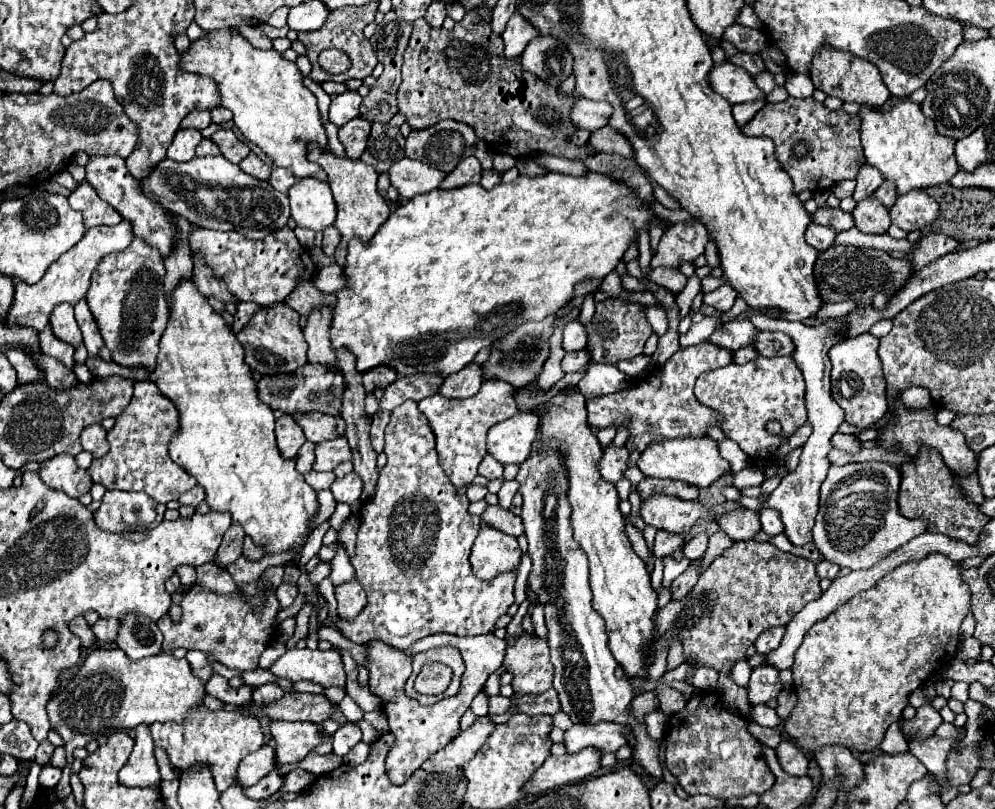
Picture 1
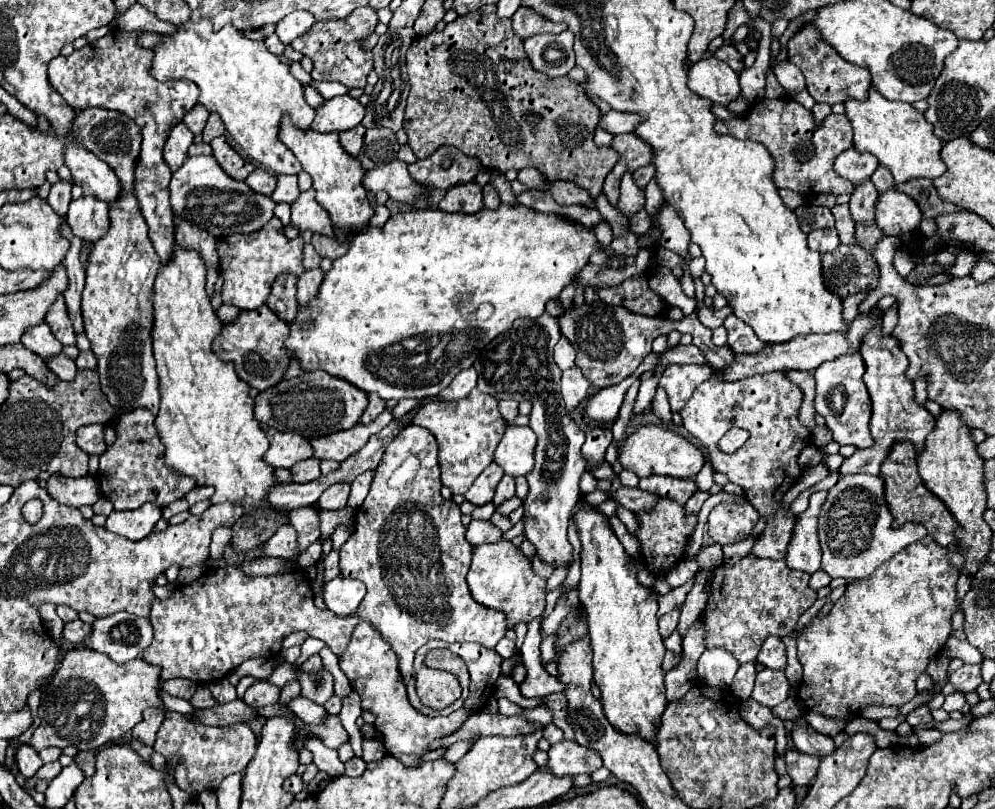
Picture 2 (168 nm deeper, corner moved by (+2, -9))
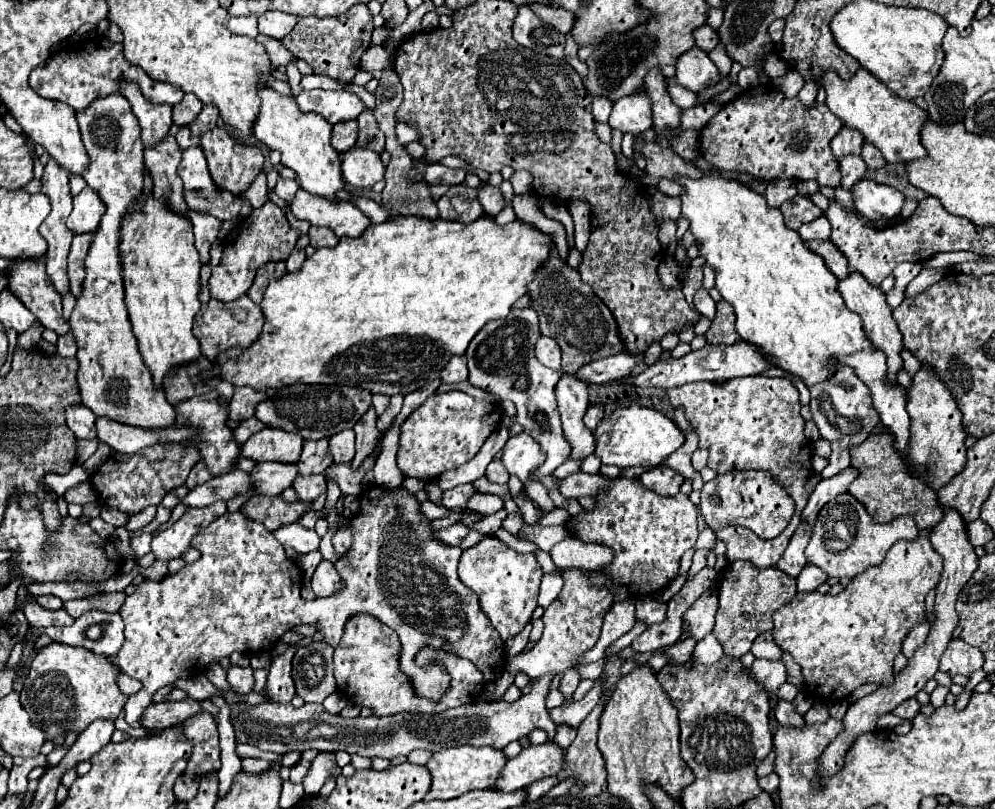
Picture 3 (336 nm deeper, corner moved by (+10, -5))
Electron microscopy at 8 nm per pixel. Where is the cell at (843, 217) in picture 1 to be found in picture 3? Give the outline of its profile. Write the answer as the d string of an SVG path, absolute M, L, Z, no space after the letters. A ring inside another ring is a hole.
M795 195L791 201L783 203L779 207L779 211L783 213L785 217L785 225L789 229L799 229L803 223L809 223L809 221L815 221L821 213L821 209L817 209L817 205L813 205L811 199L803 197L803 195Z

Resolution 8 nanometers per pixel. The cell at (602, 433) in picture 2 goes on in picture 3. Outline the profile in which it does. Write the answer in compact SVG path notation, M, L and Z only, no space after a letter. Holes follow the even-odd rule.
M589 405L589 409L585 411L585 417L583 417L583 423L593 431L601 419L603 419L603 405Z

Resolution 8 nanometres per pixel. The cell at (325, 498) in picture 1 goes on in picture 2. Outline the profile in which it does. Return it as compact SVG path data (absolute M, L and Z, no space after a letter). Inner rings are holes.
M315 505L305 507L305 509L289 511L289 523L297 531L299 553L303 553L313 541L317 541L321 537L321 531L319 531L319 509Z

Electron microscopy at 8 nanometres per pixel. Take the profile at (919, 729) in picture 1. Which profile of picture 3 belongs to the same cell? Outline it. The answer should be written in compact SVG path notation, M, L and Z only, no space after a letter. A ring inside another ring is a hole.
M913 697L913 699L907 699L907 701L903 701L901 705L897 705L891 713L893 715L897 715L897 717L901 717L901 719L913 719L917 713L919 713L919 709L921 709L921 705L917 703L917 699Z

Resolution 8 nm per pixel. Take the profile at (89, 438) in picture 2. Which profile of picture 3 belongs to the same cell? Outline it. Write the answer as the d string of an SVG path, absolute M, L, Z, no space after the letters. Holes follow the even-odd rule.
M73 405L73 407L65 409L65 421L77 439L95 439L97 437L95 415L91 409L85 409L83 405Z

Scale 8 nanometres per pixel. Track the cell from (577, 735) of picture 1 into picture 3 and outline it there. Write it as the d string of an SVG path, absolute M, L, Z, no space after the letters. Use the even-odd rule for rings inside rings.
M557 743L531 745L523 749L517 757L507 759L505 769L501 769L501 777L497 777L491 789L511 793L543 777L557 775L563 767L565 767L565 751Z

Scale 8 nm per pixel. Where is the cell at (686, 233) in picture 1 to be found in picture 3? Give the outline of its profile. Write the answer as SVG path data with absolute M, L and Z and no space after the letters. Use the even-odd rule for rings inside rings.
M651 191L649 199L653 203L653 215L657 219L661 219L661 217L669 217L673 221L679 219L679 215L681 215L681 197L667 197L661 191Z

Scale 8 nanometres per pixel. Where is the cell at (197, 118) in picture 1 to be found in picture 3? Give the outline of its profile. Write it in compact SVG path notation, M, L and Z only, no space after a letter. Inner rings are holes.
M185 93L181 103L177 103L173 107L173 123L179 127L189 125L201 113L201 107L203 107L203 103L197 101L197 97L193 97L193 93Z

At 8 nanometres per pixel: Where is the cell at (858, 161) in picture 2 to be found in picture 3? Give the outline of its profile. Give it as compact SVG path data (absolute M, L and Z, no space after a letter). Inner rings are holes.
M845 127L831 141L831 149L833 149L833 155L835 157L851 155L851 153L859 155L861 153L861 145L863 145L861 133L857 133L855 129L845 129Z

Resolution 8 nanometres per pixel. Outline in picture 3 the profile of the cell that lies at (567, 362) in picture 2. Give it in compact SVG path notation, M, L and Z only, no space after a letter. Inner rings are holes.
M541 337L541 339L537 339L535 357L537 357L545 367L561 373L561 349L559 349L557 341L553 341L551 337Z

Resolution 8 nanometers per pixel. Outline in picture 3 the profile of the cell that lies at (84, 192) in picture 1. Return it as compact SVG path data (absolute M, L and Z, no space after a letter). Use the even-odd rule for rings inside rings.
M85 187L77 197L73 197L73 211L67 217L67 227L73 233L89 233L99 227L99 221L105 213L105 203L93 189Z

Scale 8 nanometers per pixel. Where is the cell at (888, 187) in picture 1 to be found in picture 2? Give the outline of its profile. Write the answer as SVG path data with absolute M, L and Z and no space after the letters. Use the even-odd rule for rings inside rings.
M879 167L879 169L873 173L871 181L873 181L873 185L877 187L879 195L885 193L885 191L889 191L889 189L893 189L893 185L895 185L895 183L893 183L893 175L889 173L889 169L883 169L883 167Z

